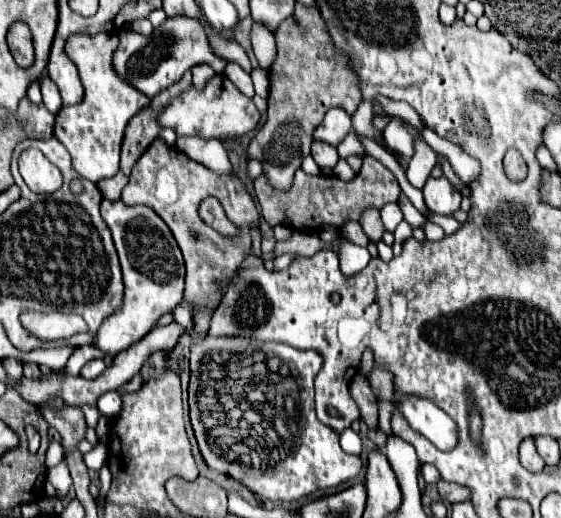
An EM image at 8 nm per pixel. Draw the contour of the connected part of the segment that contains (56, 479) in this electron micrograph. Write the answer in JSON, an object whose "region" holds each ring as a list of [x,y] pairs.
{"region":[[[58,464],[54,468],[48,470],[48,482],[56,488],[56,494],[52,496],[54,500],[64,500],[66,494],[68,494],[68,488],[72,484],[72,478],[70,478],[70,472],[66,468],[66,464]]]}

